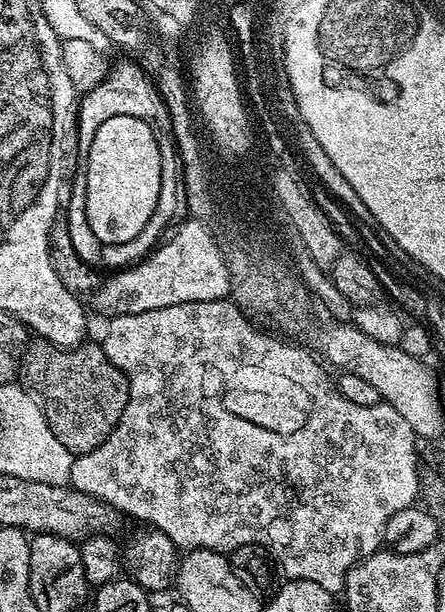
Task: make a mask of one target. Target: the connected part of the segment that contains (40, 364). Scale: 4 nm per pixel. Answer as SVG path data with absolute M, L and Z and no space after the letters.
M47 341L37 342L40 355L23 356L18 379L24 391L38 405L54 437L73 453L96 447L115 428L128 400L126 380L95 342L78 347L56 347Z

